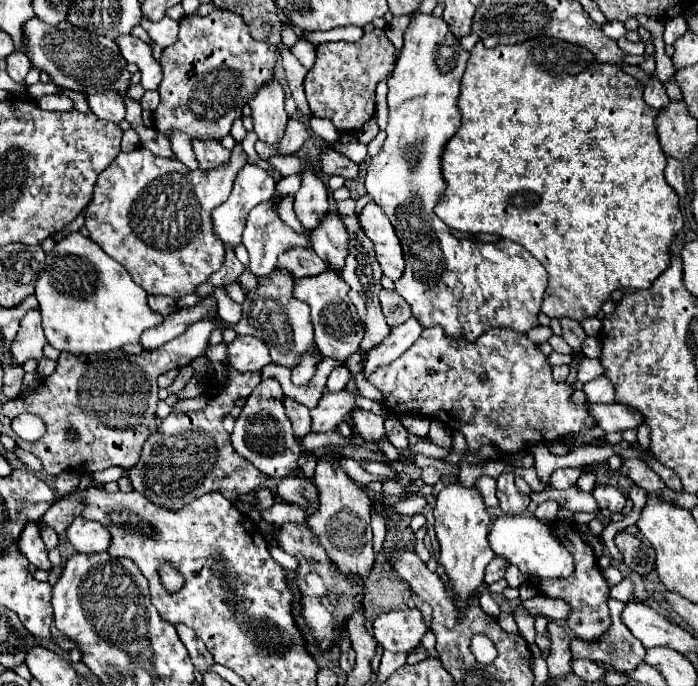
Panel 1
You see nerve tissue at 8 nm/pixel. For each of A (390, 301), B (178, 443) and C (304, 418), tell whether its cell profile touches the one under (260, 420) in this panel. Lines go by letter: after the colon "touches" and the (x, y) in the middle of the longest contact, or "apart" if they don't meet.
A: apart
B: touches (246, 458)
C: touches (289, 419)

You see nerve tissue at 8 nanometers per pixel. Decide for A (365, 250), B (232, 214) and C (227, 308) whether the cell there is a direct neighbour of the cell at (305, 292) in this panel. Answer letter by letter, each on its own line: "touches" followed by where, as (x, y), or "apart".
A: touches (354, 307)
B: apart
C: apart

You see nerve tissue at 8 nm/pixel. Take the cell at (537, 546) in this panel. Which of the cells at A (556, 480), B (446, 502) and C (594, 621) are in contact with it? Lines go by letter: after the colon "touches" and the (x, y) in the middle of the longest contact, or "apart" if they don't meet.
A: apart
B: touches (488, 539)
C: touches (570, 554)

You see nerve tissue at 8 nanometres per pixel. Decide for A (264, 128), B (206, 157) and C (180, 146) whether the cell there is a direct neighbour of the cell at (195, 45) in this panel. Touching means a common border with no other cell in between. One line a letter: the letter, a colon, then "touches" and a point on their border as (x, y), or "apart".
A: touches (259, 90)
B: touches (206, 139)
C: touches (179, 130)

